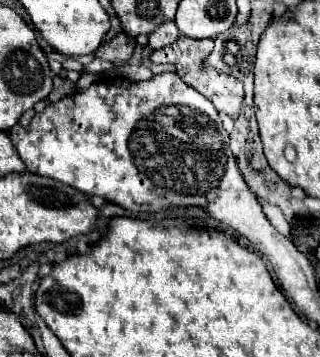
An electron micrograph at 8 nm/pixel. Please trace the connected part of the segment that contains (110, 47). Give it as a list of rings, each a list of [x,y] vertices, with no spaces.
[[[120,32],[110,42],[102,42],[100,50],[96,50],[94,56],[100,60],[114,62],[114,64],[122,64],[132,56],[132,50],[134,50],[134,40]]]

